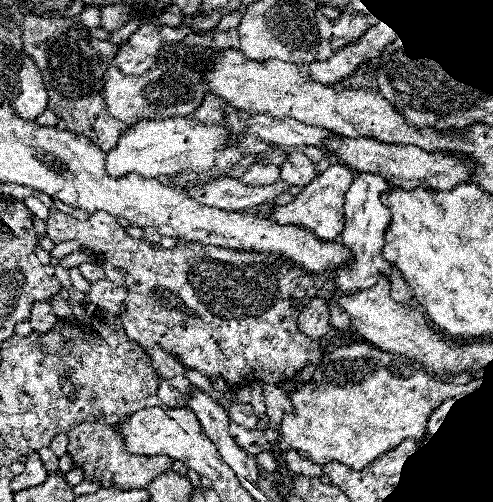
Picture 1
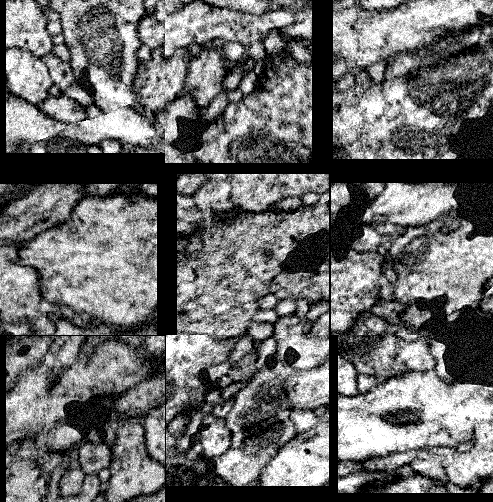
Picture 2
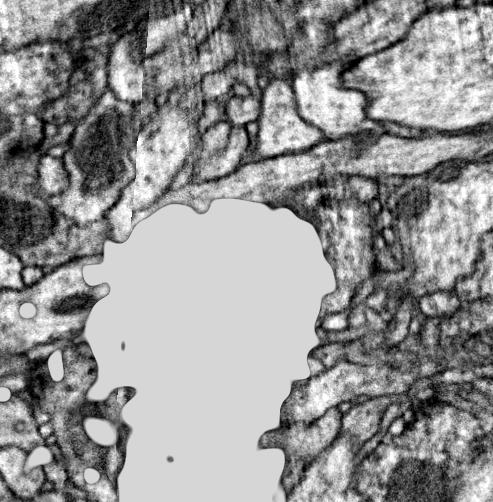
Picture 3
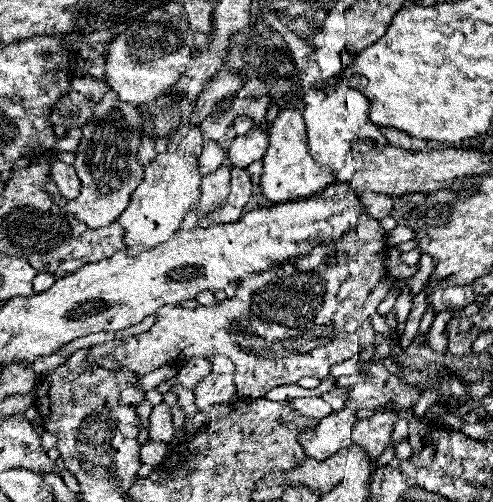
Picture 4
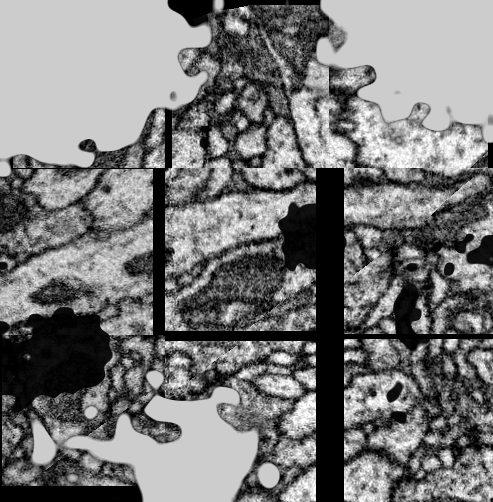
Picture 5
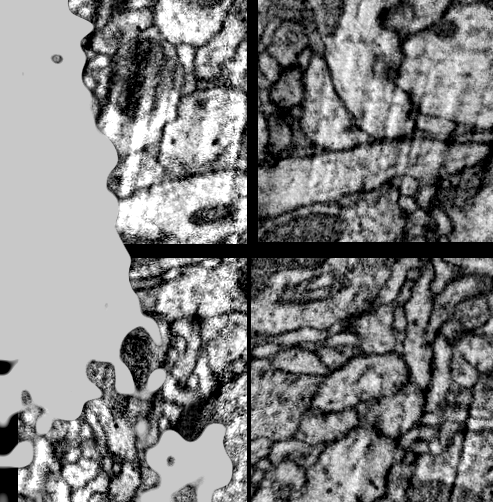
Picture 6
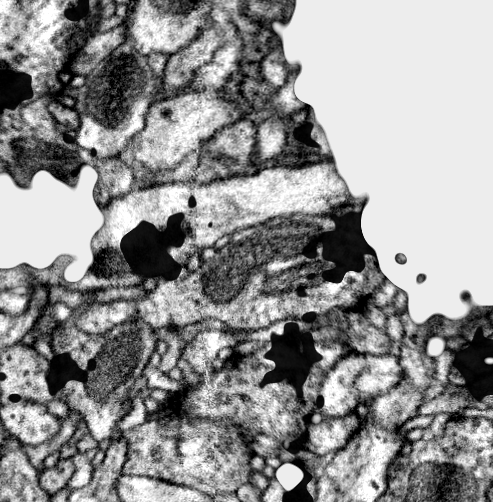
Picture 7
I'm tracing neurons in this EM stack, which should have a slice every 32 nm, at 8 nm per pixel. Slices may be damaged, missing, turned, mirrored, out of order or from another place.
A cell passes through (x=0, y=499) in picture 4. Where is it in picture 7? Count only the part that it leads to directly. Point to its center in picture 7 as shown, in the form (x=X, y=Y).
(x=15, y=484)

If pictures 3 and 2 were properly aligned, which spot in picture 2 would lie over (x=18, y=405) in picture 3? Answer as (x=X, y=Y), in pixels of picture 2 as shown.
(x=26, y=4)

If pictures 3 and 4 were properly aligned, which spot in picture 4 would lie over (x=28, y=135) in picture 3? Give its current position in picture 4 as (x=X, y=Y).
(x=40, y=140)

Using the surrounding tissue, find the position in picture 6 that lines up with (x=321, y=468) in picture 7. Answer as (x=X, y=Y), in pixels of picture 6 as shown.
(x=312, y=456)

